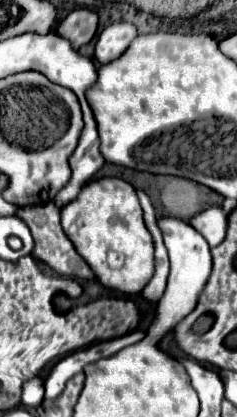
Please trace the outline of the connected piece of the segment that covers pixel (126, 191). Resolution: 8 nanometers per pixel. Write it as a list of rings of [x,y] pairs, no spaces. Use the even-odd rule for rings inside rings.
[[[121,178],[91,180],[81,194],[69,202],[65,210],[61,210],[61,226],[105,288],[125,294],[139,294],[153,276],[153,238],[143,224],[141,206],[135,188],[129,182]],[[111,250],[125,256],[123,268],[111,270],[107,266],[105,258]]]

